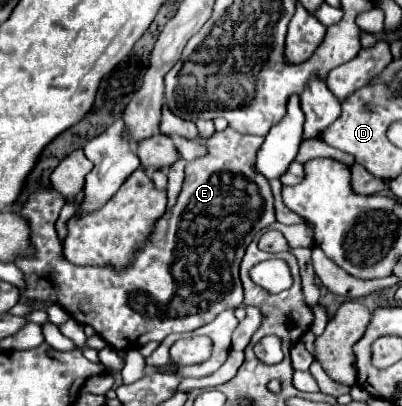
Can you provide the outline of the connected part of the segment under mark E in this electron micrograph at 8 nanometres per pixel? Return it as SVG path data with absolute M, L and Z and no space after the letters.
M226 128L224 132L216 132L212 138L202 142L208 146L208 156L186 166L186 178L176 206L156 222L148 244L136 254L136 260L124 272L114 272L112 268L74 268L74 264L68 264L68 260L62 256L62 244L54 230L60 206L64 206L64 198L56 196L52 188L36 190L20 212L30 220L32 244L36 248L34 258L16 260L16 266L26 278L26 290L22 296L60 304L74 320L92 326L116 350L138 350L152 340L162 342L172 332L192 332L212 322L222 310L238 308L244 300L242 282L238 278L242 256L252 242L254 232L274 222L270 184L256 170L256 152L260 150L264 136L240 134L232 128Z

